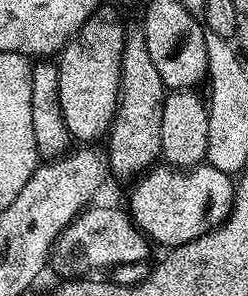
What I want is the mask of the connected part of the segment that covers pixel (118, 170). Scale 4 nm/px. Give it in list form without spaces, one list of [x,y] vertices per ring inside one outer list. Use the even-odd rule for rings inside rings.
[[[129,34],[122,49],[120,70],[120,96],[116,102],[116,116],[112,118],[112,129],[107,136],[106,158],[113,176],[135,180],[161,158],[162,149],[162,105],[166,88],[158,68],[146,50],[143,34]]]

